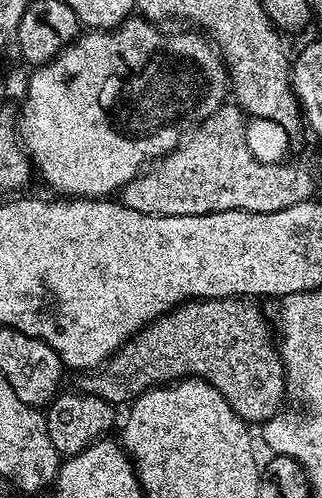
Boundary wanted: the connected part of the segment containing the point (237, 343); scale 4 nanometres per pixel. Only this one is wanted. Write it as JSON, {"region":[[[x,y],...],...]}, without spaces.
{"region":[[[239,297],[184,301],[164,317],[150,321],[145,328],[134,333],[98,369],[80,376],[83,378],[77,385],[78,392],[97,395],[109,404],[119,407],[122,406],[122,401],[130,402],[149,389],[195,378],[213,386],[243,421],[248,423],[268,421],[284,408],[283,392],[288,392],[289,386],[283,372],[283,361],[279,358],[279,351],[273,340],[272,326],[271,329],[267,326],[262,311],[254,304],[258,305],[254,300]]]}

